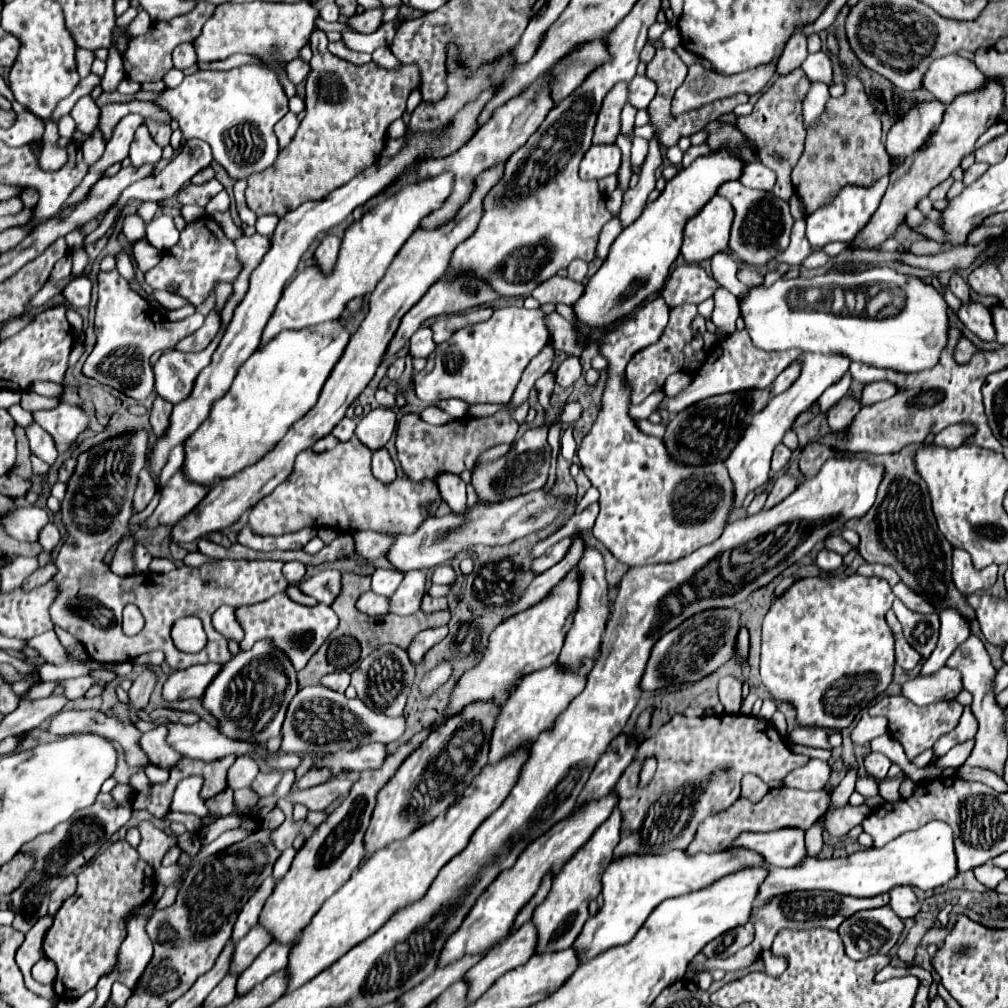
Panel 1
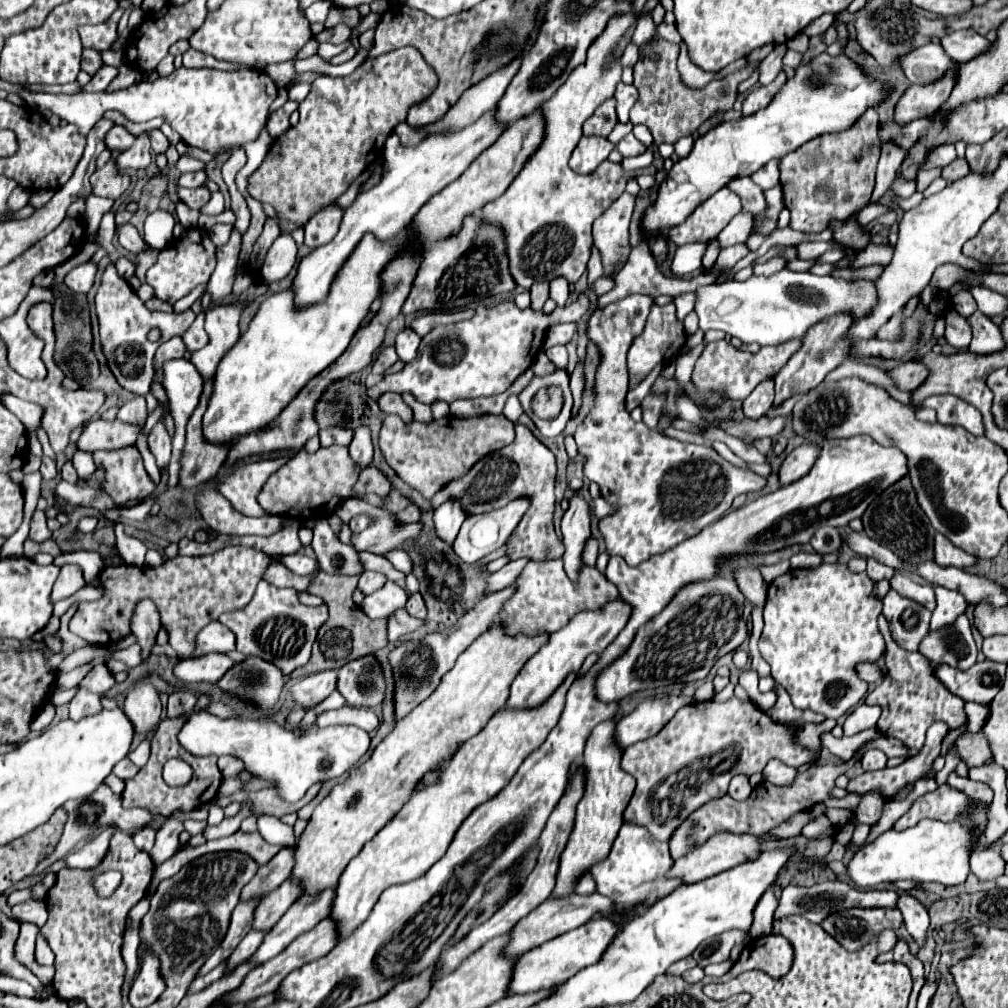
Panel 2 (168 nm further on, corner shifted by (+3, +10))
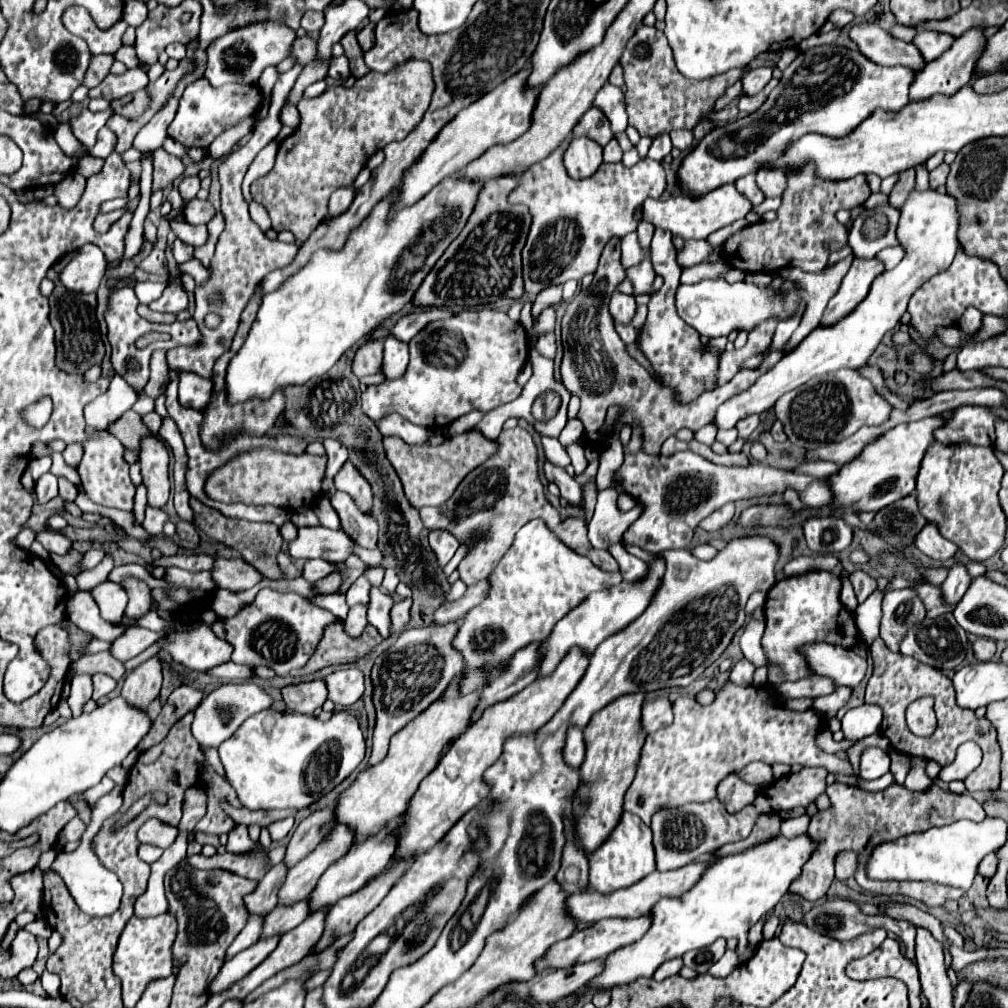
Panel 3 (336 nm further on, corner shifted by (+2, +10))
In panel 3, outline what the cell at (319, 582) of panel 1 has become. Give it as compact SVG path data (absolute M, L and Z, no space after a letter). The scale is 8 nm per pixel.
M241 556L239 558L221 558L215 562L213 574L217 578L219 588L229 588L229 590L247 590L257 586L263 580L263 574L249 562L245 562Z

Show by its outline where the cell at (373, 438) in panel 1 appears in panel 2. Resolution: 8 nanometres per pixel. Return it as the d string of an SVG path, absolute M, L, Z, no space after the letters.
M360 426L354 432L354 440L350 442L348 450L358 470L364 470L366 466L372 464L372 440L370 440L370 430L366 426Z

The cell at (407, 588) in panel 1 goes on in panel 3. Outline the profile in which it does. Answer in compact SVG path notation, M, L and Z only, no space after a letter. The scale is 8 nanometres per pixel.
M357 604L349 610L349 614L345 618L345 630L349 636L359 636L365 630L367 610L369 610L369 604Z

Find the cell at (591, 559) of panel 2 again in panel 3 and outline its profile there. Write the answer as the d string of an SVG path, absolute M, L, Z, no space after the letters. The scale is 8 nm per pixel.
M521 426L501 432L501 450L491 460L483 462L483 466L477 466L471 474L467 474L467 478L463 478L463 482L459 484L455 494L443 506L421 508L419 514L423 518L423 524L429 530L433 530L433 528L451 530L459 538L459 542L463 542L467 538L467 534L473 534L479 530L489 530L487 542L481 542L479 546L475 546L475 550L471 550L471 554L467 554L467 558L457 568L461 574L461 580L469 586L479 580L489 578L489 574L501 562L505 552L511 548L515 534L521 530L521 526L525 526L533 518L545 520L549 530L559 540L563 540L571 550L587 556L597 568L609 570L609 572L619 570L615 558L609 552L595 550L591 546L591 542L587 538L585 520L581 520L583 526L579 522L561 522L559 512L545 498L545 488L539 478L537 446L535 446L531 434Z

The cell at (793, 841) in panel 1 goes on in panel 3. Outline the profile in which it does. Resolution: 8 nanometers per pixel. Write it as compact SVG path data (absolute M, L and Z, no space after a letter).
M691 862L687 866L681 866L677 870L667 870L667 872L651 872L649 876L645 876L643 880L639 880L637 884L617 890L613 894L601 894L595 890L587 890L581 894L571 894L567 898L567 910L571 912L571 918L575 918L577 922L587 922L593 924L597 920L603 918L641 918L643 914L647 914L659 900L663 898L677 898L685 892L689 892L699 878L703 876L703 872L709 868L709 862Z

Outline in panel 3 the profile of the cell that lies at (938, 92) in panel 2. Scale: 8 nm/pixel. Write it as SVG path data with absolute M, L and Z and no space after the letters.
M969 30L967 34L961 34L953 46L941 54L939 60L933 60L929 62L923 72L919 72L911 84L911 90L909 90L909 100L923 100L923 98L931 98L935 94L955 94L955 90L961 90L969 80L971 80L971 74L975 70L975 62L977 62L977 56L983 52L985 48L985 36L981 30Z

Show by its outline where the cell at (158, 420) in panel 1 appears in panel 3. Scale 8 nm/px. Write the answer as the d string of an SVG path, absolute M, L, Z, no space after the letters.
M141 444L141 474L149 490L147 504L165 506L169 498L169 452L165 444Z

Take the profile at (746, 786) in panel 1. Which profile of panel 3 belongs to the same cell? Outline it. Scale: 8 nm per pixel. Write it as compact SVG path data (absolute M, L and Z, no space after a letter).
M737 774L727 776L717 786L717 798L725 804L729 812L739 812L743 806L751 804L755 800L755 794L757 794L757 786L743 782Z

